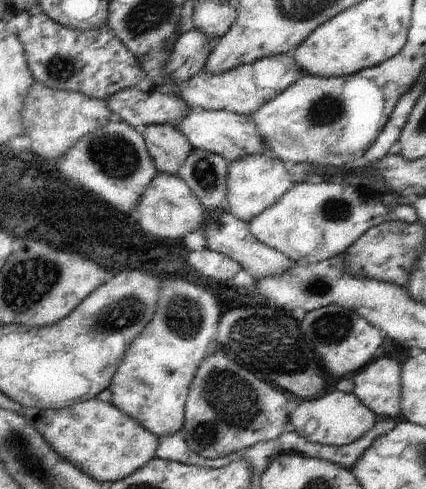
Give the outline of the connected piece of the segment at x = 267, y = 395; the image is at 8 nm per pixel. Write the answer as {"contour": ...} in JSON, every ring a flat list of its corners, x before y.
{"contour":[[214,348,193,375,185,401,181,434,189,450,204,459,218,459,243,453,258,442,276,440,289,430,288,398,224,352,212,352]]}

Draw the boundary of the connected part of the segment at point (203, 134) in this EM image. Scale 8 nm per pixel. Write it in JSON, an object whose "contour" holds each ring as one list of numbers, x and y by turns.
{"contour":[[187,108,185,118,178,121,175,128,188,140,192,149,201,149,219,155,227,162,240,159,245,155,265,154,267,149,248,116,226,110]]}

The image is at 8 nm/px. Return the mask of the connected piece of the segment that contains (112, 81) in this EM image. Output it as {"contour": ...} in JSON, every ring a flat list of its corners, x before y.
{"contour":[[42,12,31,15,28,26,18,32,33,78,46,87,75,91,92,99,106,99,126,88,136,87,145,73,131,50,108,28,71,30,53,22]]}

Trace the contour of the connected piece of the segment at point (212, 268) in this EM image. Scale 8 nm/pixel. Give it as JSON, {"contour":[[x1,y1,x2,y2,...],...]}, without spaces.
{"contour":[[209,249,202,252,191,252,188,254,188,262,192,264,200,274,214,280,229,280,243,270,232,258]]}

